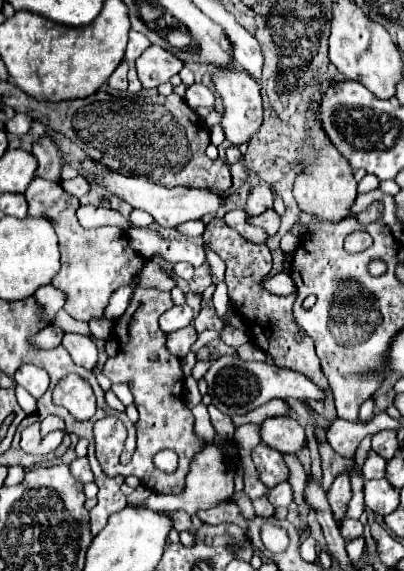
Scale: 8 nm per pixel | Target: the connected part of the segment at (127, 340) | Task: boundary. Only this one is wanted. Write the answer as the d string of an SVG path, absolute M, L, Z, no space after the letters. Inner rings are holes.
M136 290L130 302L130 318L120 318L116 320L114 332L120 342L120 352L112 358L106 360L102 374L112 382L112 384L128 384L136 408L140 412L140 418L136 422L138 430L138 446L136 452L122 472L124 476L134 474L142 480L146 488L158 494L178 494L184 488L184 478L190 470L190 460L192 456L204 446L200 438L194 436L192 424L194 416L192 412L184 406L182 390L184 390L184 374L180 368L180 360L174 358L166 350L166 334L158 328L158 318L164 314L168 308L172 308L172 298L170 292L160 292L160 290ZM162 448L174 448L176 454L180 456L178 470L174 474L164 474L158 472L152 464L152 456L162 450Z

